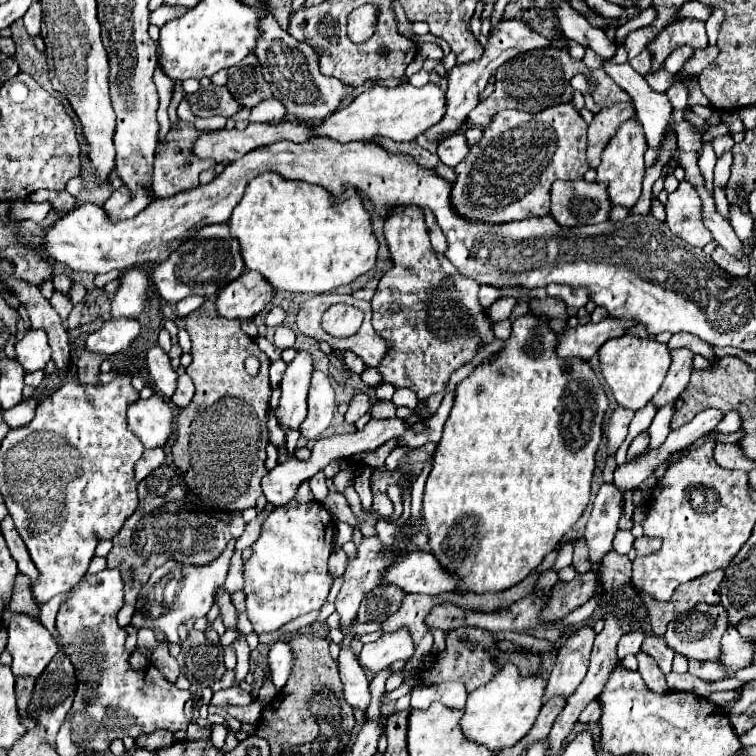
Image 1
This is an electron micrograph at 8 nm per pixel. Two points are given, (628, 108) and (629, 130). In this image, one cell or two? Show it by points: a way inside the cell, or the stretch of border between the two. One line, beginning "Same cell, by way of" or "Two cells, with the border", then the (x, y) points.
Two cells, with the border (597, 170), (598, 165), (601, 163), (602, 151), (608, 144), (613, 132), (616, 132), (617, 128), (624, 121), (635, 118)

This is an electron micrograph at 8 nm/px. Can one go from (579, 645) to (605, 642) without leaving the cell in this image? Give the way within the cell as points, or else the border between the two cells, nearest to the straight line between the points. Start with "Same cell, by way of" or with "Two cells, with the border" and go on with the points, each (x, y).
Two cells, with the border (567, 698), (576, 691), (578, 685), (586, 676), (590, 655), (597, 635)

